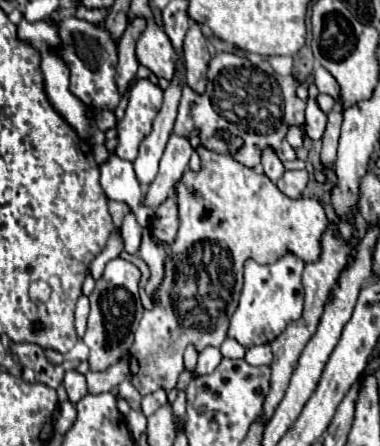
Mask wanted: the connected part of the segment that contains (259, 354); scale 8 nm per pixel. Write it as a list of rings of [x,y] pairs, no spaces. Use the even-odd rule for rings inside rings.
[[[270,345],[246,349],[244,361],[250,363],[250,365],[270,365],[270,363],[272,363],[272,351],[270,351]]]

